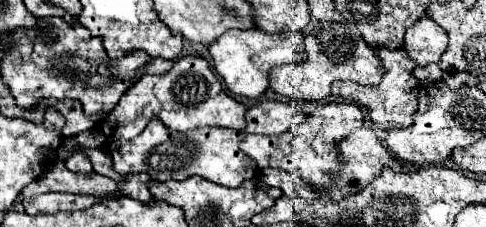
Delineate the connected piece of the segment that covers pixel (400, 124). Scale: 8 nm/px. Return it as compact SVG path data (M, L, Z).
M378 46L376 48L376 56L380 58L380 62L384 66L384 76L382 76L382 82L378 86L360 86L356 82L338 80L338 82L332 84L332 94L336 98L348 100L348 102L356 102L358 106L366 108L368 110L368 118L374 120L382 130L406 128L406 126L410 126L412 114L416 112L416 104L418 104L418 80L412 74L416 64L408 58L404 48L388 50L386 46Z

